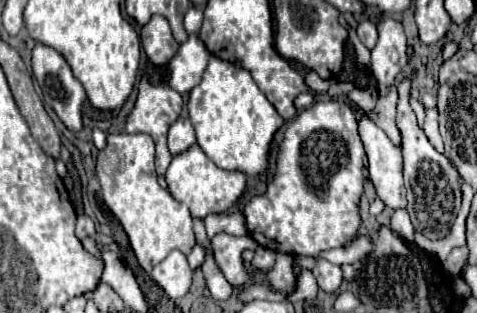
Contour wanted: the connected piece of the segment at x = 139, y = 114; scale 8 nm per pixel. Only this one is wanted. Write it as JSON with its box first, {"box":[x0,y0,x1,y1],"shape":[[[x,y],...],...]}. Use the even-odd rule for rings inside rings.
{"box":[127,74,183,174],"shape":[[[147,74],[141,76],[139,80],[139,96],[137,96],[137,102],[133,106],[133,112],[129,114],[127,118],[127,132],[143,132],[143,134],[149,134],[157,146],[157,154],[155,154],[155,168],[157,168],[157,174],[165,174],[169,162],[171,162],[171,154],[167,150],[167,132],[169,132],[169,126],[179,118],[181,114],[181,108],[183,108],[183,100],[181,100],[181,94],[177,90],[173,90],[171,86],[167,84],[159,84],[159,86],[153,86],[147,78]]]}

